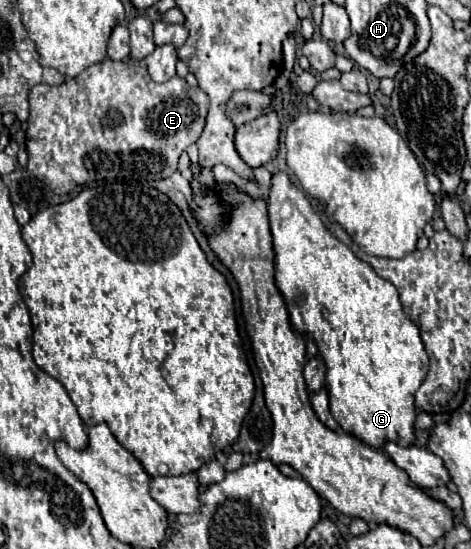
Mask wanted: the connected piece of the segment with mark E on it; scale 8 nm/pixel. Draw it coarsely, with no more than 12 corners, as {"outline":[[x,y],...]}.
{"outline":[[110,58],[28,94],[56,194],[162,180],[208,96]]}

